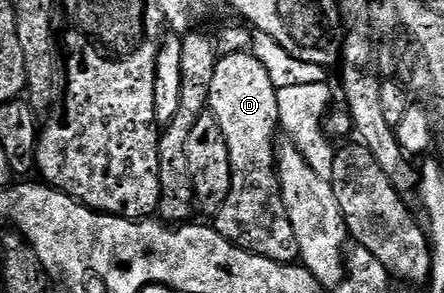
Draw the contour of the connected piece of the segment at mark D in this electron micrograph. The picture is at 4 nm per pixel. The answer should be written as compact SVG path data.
M247 50L218 57L213 70L213 83L209 85L207 106L211 115L217 118L221 126L221 134L225 134L231 159L231 189L229 198L225 198L221 210L213 218L215 231L220 232L225 239L232 240L237 247L244 248L247 252L275 260L278 264L292 263L298 257L299 247L295 241L283 199L279 197L279 180L275 175L277 94L265 67L261 66L261 62Z

